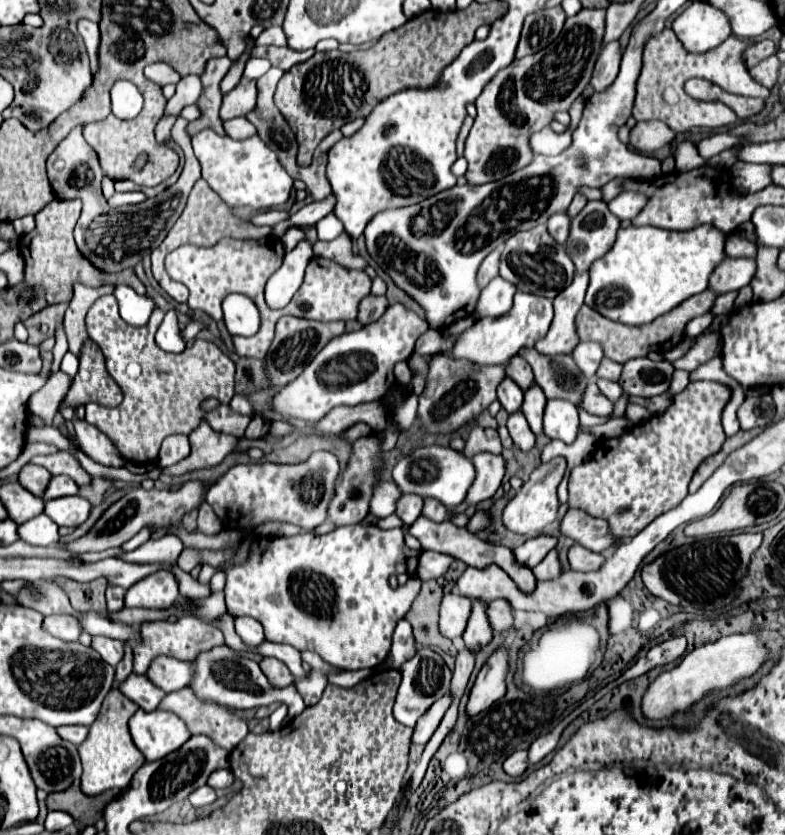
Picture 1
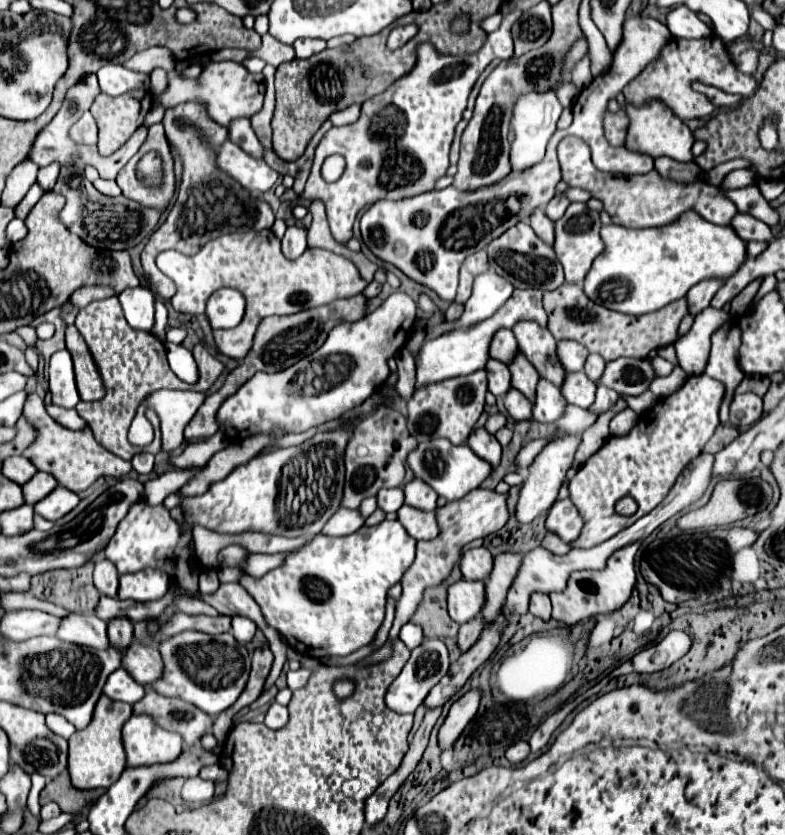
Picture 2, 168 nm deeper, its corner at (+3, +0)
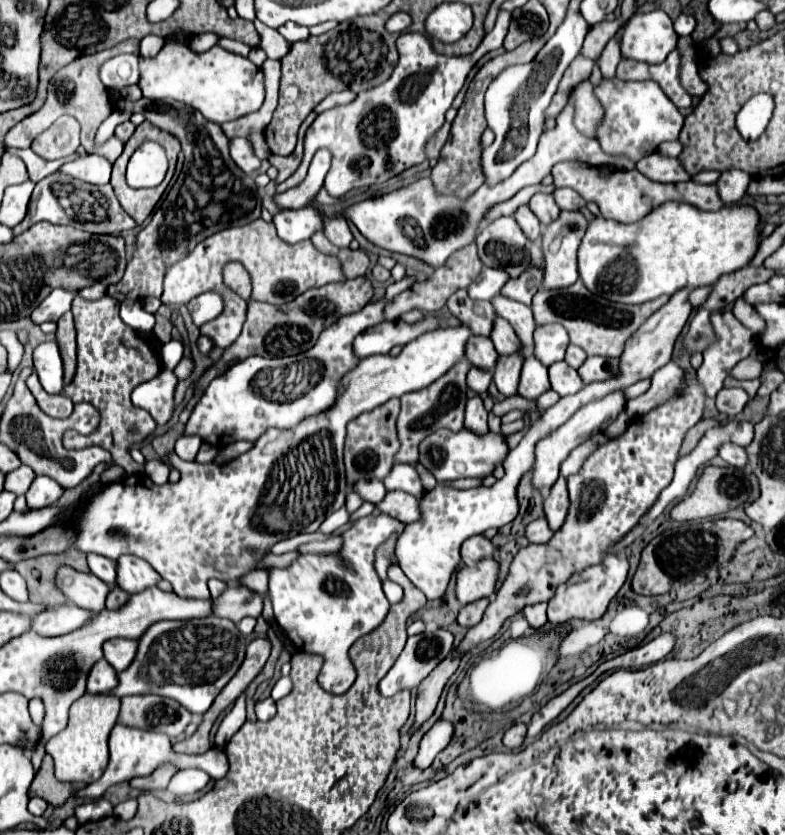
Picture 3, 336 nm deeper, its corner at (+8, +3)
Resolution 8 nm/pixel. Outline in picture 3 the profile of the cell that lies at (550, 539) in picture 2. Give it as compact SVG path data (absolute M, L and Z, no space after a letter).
M537 518L537 520L533 520L533 522L527 526L525 536L527 536L529 542L533 542L533 544L545 544L545 542L551 540L553 532L551 532L551 528L547 526L547 520L545 520L545 518Z

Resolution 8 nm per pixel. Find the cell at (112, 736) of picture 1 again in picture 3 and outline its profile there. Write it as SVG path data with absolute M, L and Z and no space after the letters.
M83 694L75 704L71 704L69 722L63 732L55 734L47 742L47 752L55 760L55 776L61 782L85 782L91 784L101 778L109 762L107 738L111 728L115 726L119 714L119 698L115 696L99 696L99 694Z

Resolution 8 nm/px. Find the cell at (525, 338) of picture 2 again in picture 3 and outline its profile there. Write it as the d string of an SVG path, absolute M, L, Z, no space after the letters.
M495 296L491 300L491 304L495 306L497 314L503 316L515 330L515 334L519 336L521 344L531 350L533 348L533 330L535 330L535 320L533 320L533 312L529 306L519 304L515 300L507 300L507 296Z

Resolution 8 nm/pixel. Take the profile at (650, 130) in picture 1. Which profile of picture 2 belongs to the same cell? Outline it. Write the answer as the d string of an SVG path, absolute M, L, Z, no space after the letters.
M622 109L616 115L606 113L606 117L604 117L604 131L606 131L606 139L608 139L610 145L614 145L614 147L624 145L628 127L630 127L630 119L628 119L628 115Z

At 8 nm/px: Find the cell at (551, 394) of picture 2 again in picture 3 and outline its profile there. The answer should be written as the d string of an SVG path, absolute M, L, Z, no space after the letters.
M533 354L525 356L521 376L519 376L519 394L529 400L537 400L539 394L543 394L549 388L551 386L549 386L547 366L539 364L539 360L535 360Z

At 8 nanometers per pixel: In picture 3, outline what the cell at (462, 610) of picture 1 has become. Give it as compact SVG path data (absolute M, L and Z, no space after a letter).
M495 558L479 560L479 564L463 566L457 572L457 598L461 604L469 604L495 592L499 576L499 562Z

